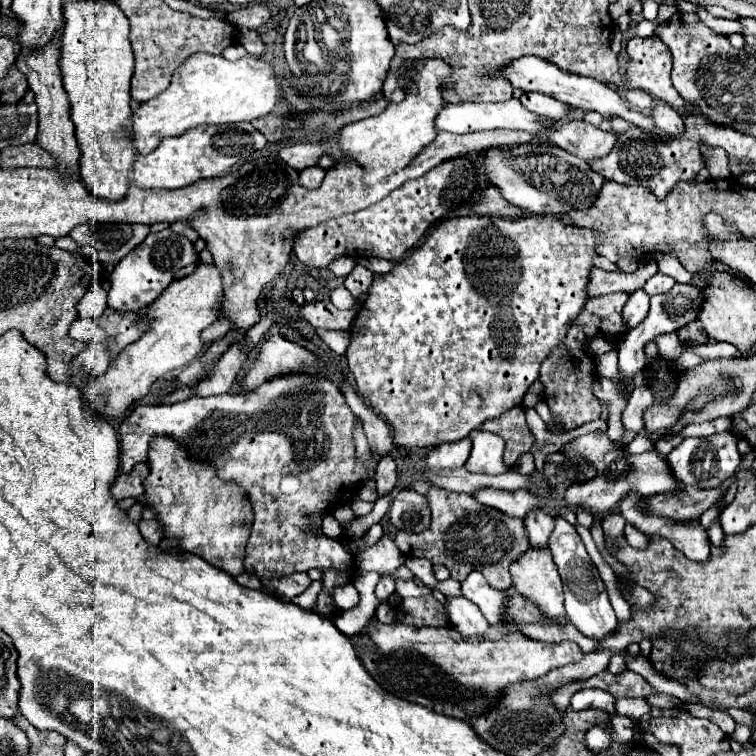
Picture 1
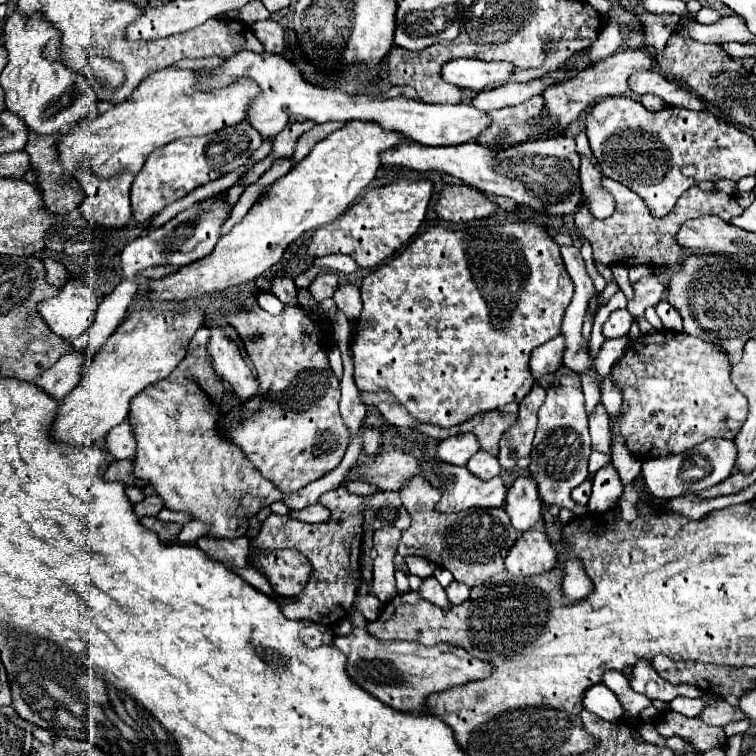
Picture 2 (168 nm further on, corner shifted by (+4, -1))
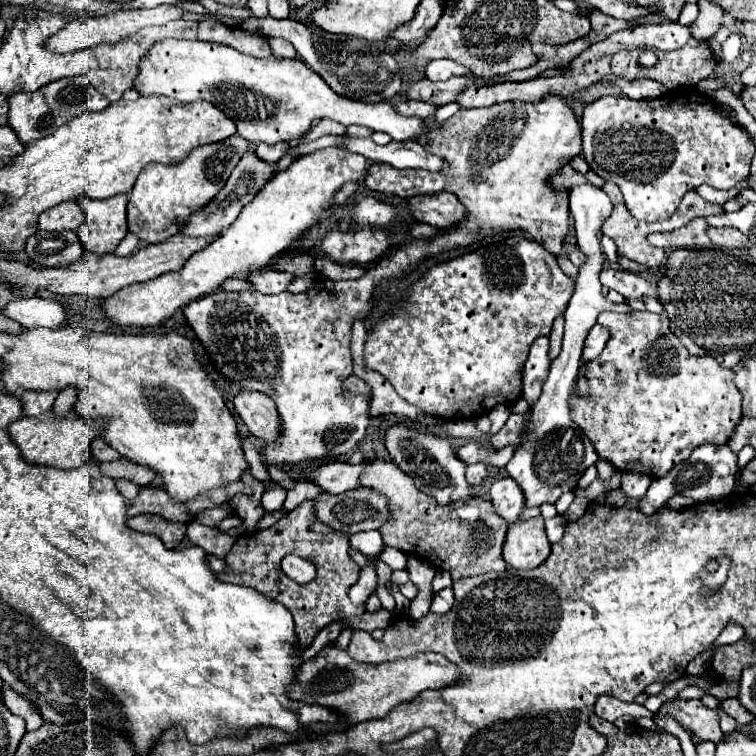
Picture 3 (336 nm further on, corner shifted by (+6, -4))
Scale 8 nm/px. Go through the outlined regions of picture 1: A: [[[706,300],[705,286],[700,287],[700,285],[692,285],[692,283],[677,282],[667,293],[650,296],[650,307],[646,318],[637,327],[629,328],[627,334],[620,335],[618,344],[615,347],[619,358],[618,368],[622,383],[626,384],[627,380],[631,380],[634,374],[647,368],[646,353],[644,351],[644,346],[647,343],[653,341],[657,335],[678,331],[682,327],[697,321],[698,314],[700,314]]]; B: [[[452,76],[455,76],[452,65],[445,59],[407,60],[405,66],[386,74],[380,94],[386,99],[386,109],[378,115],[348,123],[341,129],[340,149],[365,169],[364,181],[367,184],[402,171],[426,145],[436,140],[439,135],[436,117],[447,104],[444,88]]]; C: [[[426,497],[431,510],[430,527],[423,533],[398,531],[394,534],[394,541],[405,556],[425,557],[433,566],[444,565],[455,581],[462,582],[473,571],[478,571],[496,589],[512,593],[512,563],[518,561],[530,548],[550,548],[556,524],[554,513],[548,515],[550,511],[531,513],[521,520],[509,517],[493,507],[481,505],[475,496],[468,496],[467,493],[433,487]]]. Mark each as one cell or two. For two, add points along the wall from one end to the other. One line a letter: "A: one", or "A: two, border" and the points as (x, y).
A: one
B: one
C: two, border (523, 520), (527, 534), (531, 547)

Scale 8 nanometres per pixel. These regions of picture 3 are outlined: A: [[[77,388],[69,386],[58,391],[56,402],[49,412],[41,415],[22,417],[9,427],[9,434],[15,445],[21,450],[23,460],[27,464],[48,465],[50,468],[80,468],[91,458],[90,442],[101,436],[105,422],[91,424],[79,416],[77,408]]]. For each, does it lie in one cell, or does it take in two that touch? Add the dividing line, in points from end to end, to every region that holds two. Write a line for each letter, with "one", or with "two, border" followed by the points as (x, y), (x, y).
A: two, border (74, 406), (64, 415), (58, 415), (53, 410), (53, 407)

